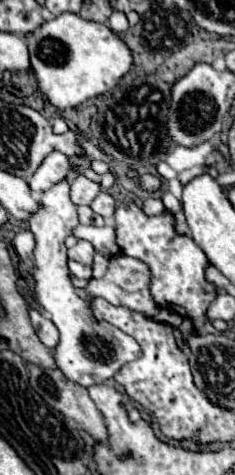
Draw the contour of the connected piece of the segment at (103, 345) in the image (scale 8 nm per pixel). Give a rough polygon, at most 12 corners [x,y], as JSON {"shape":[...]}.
{"shape":[[69,178],[39,194],[27,224],[37,300],[61,334],[65,378],[89,388],[139,358],[97,322],[69,280],[63,242],[79,224]]}

